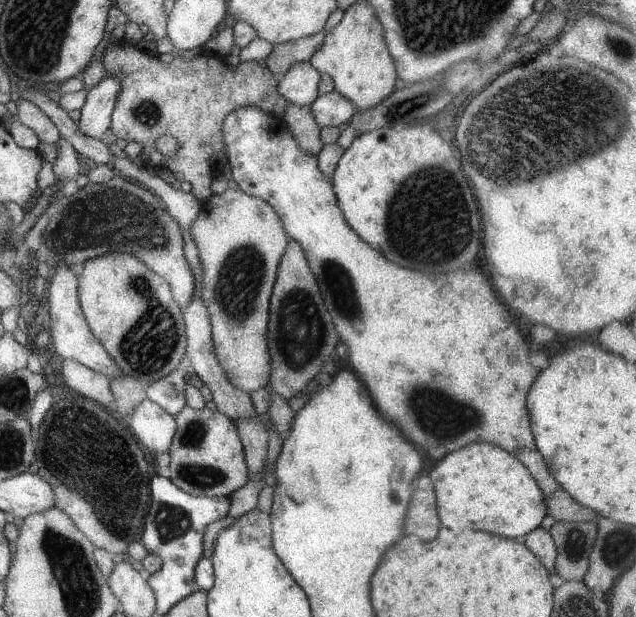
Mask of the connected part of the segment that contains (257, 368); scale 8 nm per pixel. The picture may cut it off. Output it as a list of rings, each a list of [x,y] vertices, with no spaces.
[[[226,188],[219,195],[210,194],[210,197],[200,204],[196,219],[190,225],[190,237],[196,243],[198,259],[202,267],[200,299],[208,311],[216,361],[222,367],[232,387],[246,394],[252,394],[257,389],[268,385],[270,355],[268,355],[266,327],[269,299],[278,263],[284,248],[288,245],[289,237],[278,215],[268,203],[262,198],[246,195],[238,188],[234,190]]]

